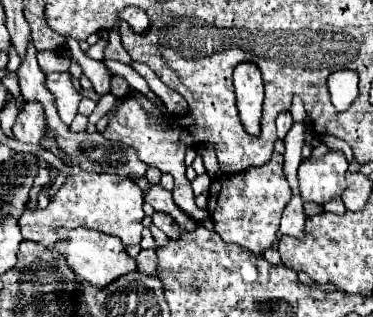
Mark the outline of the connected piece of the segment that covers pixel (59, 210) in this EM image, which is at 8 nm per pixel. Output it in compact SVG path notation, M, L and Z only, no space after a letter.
M78 172L72 180L66 180L58 192L52 196L48 208L44 210L24 210L22 218L18 220L18 226L22 230L22 236L26 240L34 240L46 248L52 248L58 240L58 234L54 234L56 226L64 228L76 228L76 226L88 226L104 234L118 236L124 244L140 244L142 238L142 190L128 178L118 178L110 174L86 174Z

